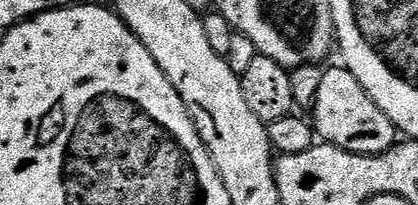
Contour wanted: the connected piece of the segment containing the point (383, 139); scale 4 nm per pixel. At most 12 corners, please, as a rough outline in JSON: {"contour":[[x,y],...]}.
{"contour":[[343,64],[325,69],[310,121],[362,156],[398,141],[390,116]]}

